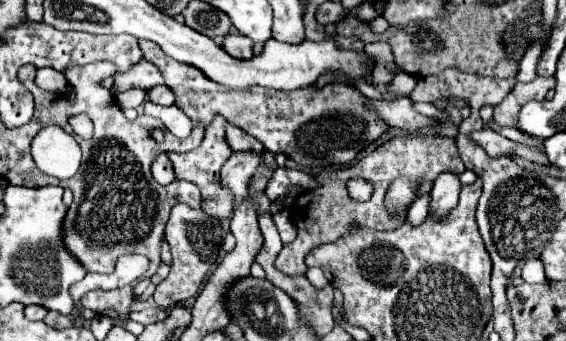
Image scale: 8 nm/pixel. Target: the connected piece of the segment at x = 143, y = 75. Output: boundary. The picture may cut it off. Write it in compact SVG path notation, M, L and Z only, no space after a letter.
M141 59L141 63L131 67L131 71L117 75L117 83L127 87L143 87L145 91L149 91L151 87L163 83L163 75L151 61Z

